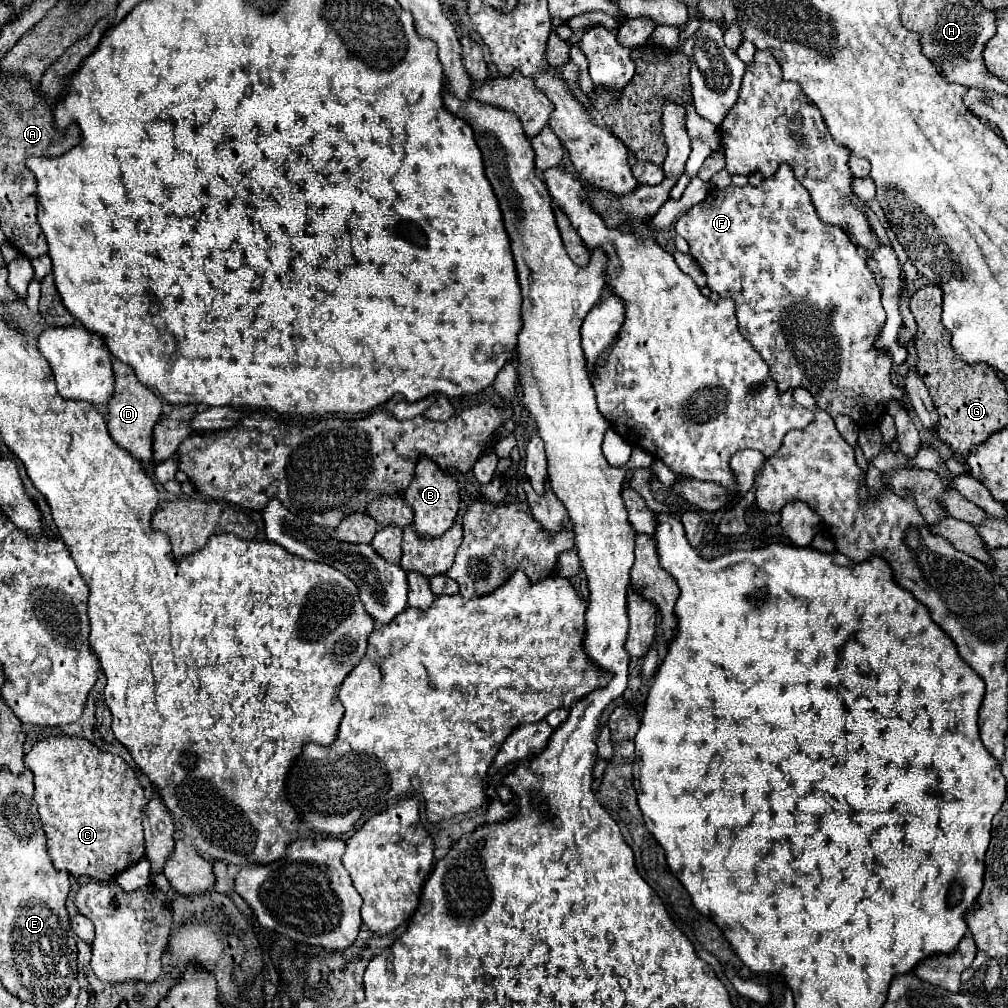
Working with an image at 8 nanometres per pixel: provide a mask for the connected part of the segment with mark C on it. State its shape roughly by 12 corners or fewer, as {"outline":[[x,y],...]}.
{"outline":[[48,737],[24,755],[56,869],[108,883],[144,857],[124,759]]}

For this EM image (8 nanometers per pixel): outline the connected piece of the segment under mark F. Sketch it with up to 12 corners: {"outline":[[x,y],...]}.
{"outline":[[788,165],[674,225],[778,391],[876,425],[880,289]]}

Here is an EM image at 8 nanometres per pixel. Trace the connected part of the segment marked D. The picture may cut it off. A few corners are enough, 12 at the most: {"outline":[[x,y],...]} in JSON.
{"outline":[[112,359],[108,433],[142,463],[162,401]]}

